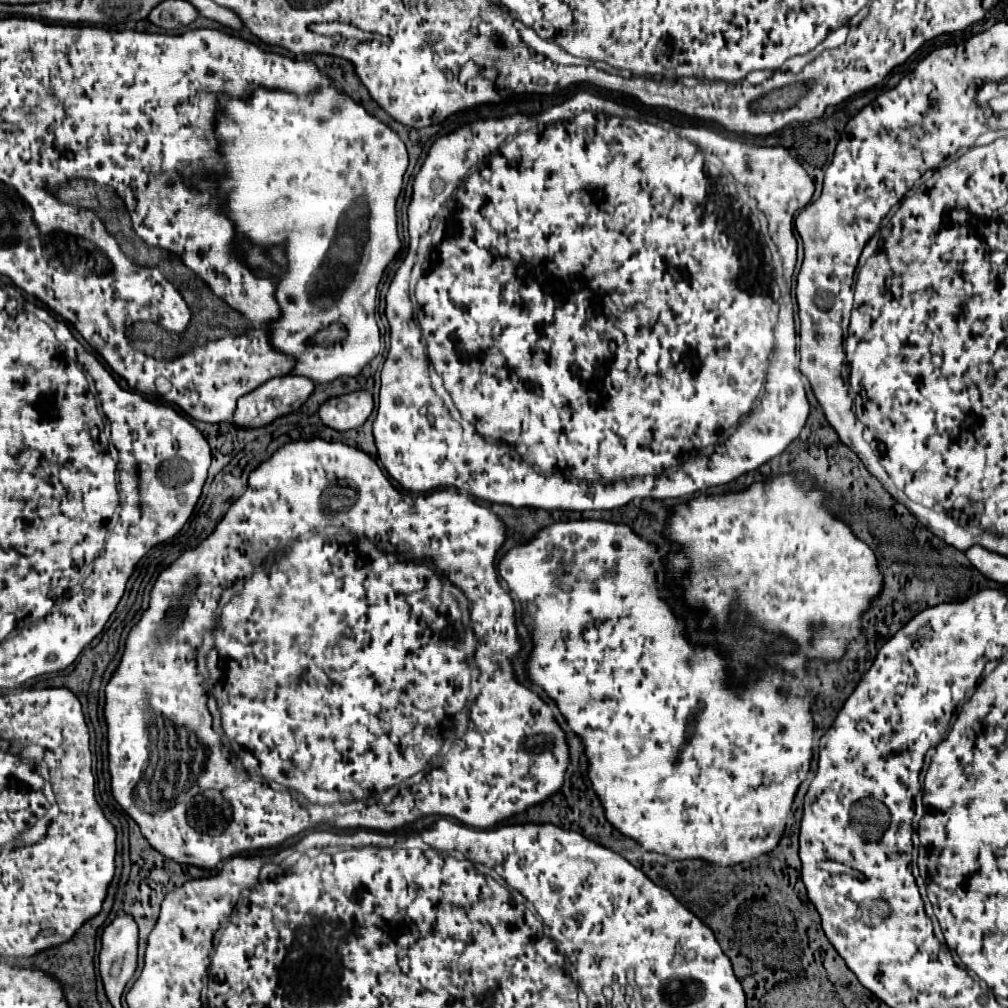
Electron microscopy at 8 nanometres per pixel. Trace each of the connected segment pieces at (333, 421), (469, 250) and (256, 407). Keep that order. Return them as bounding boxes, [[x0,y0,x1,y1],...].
[[320,389,374,431],[374,90,814,511],[234,375,314,429]]

